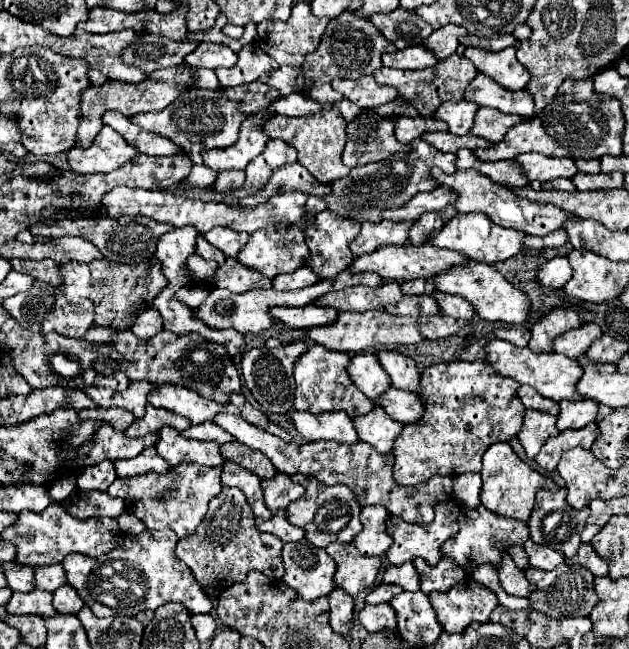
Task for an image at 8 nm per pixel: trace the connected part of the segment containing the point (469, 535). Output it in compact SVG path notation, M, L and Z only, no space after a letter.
M481 504L477 508L463 508L461 512L463 512L463 514L459 514L459 526L461 526L461 530L443 544L441 552L445 556L451 556L463 568L469 568L471 564L473 564L473 568L477 568L483 562L491 562L491 564L499 566L501 552L509 552L519 568L527 568L529 566L527 556L525 556L525 548L523 548L523 544L529 540L527 522L497 516L497 514L489 512Z

